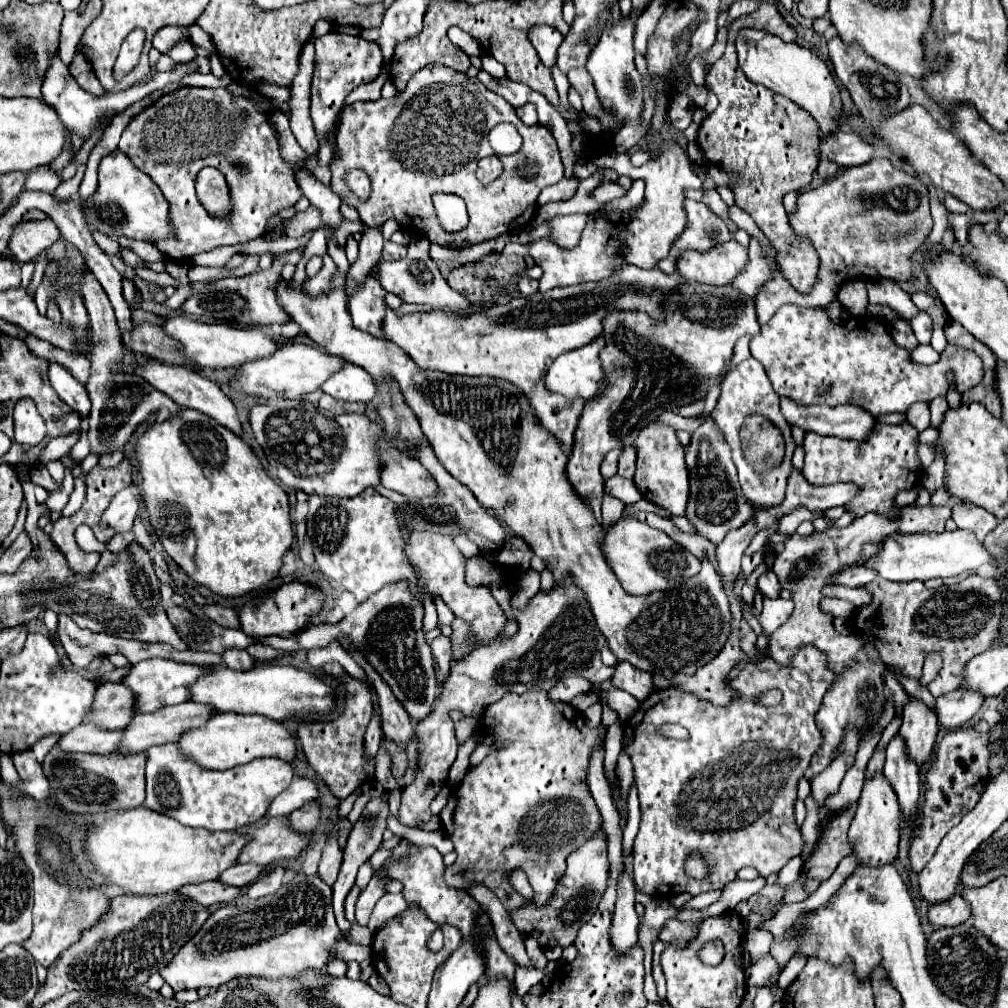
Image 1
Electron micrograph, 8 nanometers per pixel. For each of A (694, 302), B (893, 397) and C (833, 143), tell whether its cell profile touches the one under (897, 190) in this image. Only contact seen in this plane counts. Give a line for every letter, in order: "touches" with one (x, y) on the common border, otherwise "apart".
A: touches (756, 311)
B: touches (792, 304)
C: touches (860, 165)

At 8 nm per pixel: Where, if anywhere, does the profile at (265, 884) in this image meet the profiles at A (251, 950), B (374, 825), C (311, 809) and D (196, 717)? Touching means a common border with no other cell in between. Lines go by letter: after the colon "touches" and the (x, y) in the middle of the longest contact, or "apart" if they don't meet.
A: touches (266, 895)
B: apart
C: apart
D: apart

